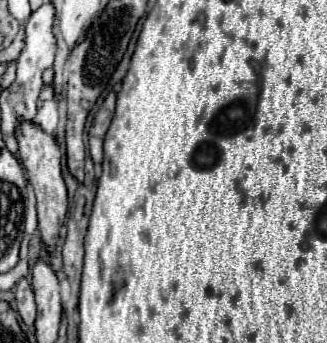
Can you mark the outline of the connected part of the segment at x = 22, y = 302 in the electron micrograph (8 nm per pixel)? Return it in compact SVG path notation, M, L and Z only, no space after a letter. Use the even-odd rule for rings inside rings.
M20 279L20 283L16 285L16 305L18 305L18 313L22 317L22 321L26 325L34 325L36 319L36 303L34 303L34 291L30 287L30 283L26 279Z

